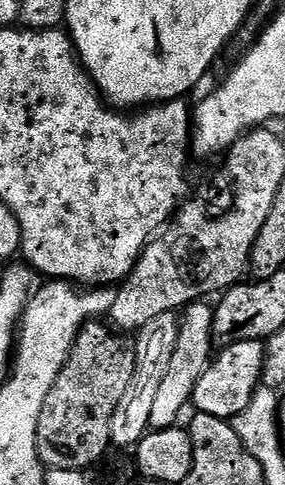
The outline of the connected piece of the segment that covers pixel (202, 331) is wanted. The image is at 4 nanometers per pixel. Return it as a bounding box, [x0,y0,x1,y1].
[150,301,215,431]

